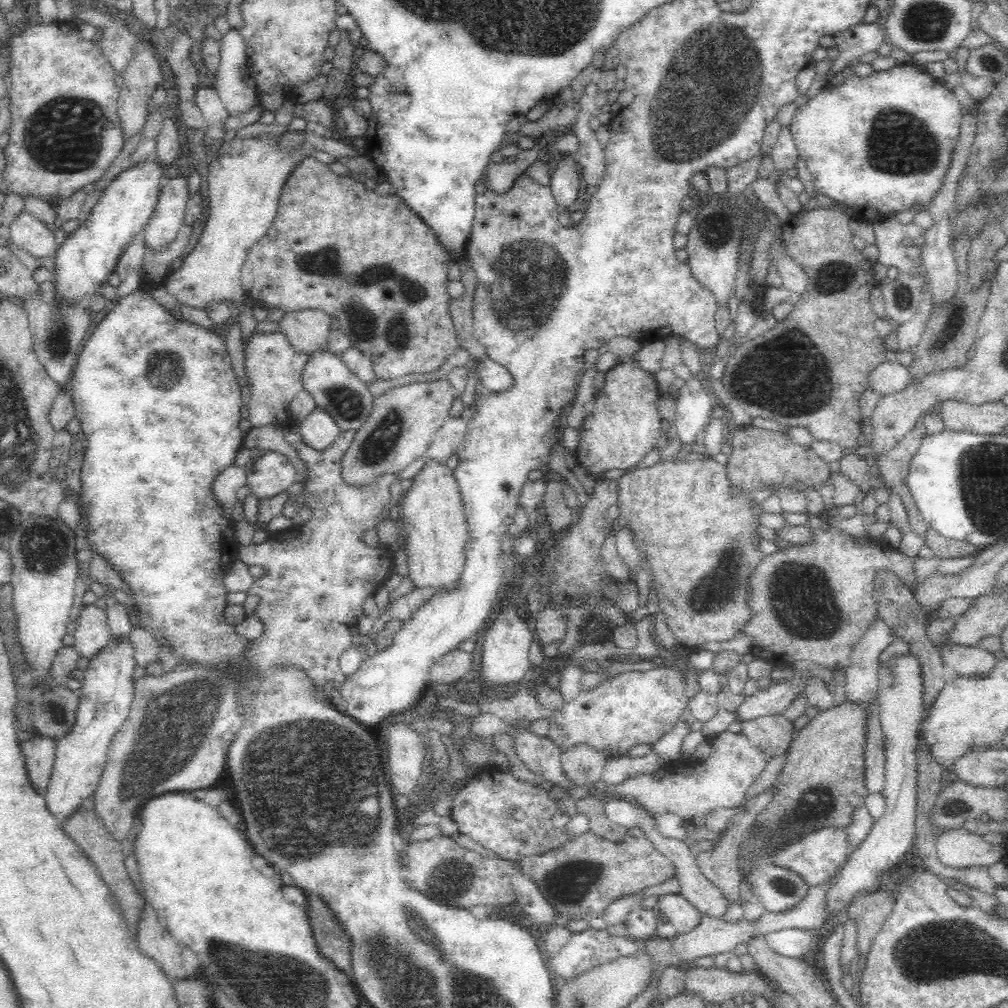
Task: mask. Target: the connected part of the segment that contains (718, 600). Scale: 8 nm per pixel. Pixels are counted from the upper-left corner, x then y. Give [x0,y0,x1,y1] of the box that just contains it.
[617,455,783,647]

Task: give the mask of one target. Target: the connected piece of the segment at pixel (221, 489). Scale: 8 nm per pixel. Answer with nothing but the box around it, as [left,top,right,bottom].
[212,465,248,516]

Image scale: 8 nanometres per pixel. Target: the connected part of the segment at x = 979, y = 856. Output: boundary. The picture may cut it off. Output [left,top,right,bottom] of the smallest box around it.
[935,826,1004,868]

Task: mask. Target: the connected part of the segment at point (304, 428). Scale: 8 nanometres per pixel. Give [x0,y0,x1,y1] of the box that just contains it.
[298,406,341,451]

